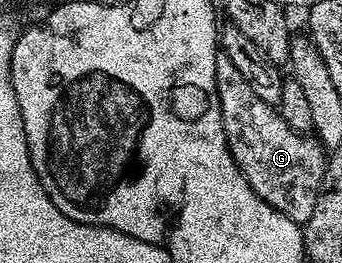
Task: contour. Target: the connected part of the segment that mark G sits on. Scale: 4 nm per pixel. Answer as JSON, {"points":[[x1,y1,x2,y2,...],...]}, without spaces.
{"points":[[223,53,217,56,215,81,217,82,219,109,223,117,223,133,227,137,229,152,233,155,237,168,241,171,241,176,249,182,255,194,263,197,263,201,267,201,267,205,279,209,279,213,291,217,291,221,304,225,317,213,319,192,325,181,326,149,318,143,316,138,293,131,291,125,287,125,287,121,283,121,280,110,257,99,251,85,247,85,247,81,243,81,243,73,239,73,239,69,235,69,235,65,231,65,231,61]]}

